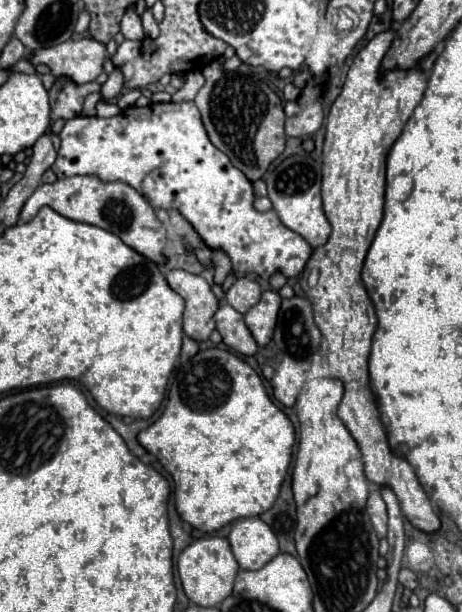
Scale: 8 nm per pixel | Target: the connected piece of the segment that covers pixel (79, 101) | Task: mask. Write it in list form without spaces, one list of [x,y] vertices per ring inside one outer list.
[[[69,76],[55,78],[49,90],[51,120],[71,120],[81,114],[83,102],[91,92],[99,92],[99,86],[79,86]]]

